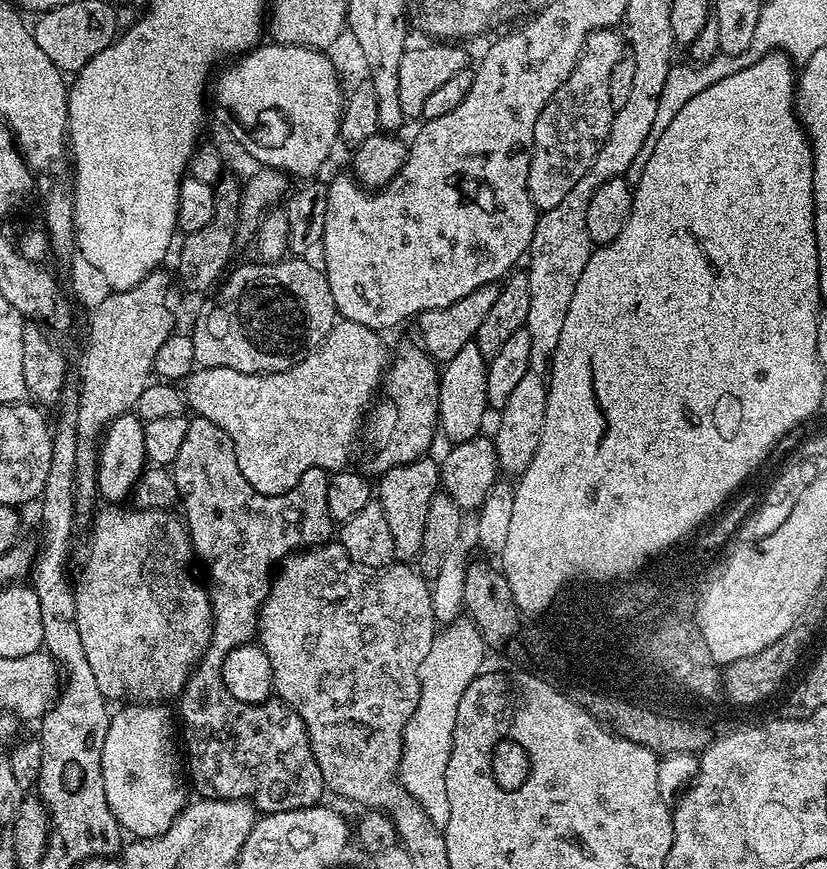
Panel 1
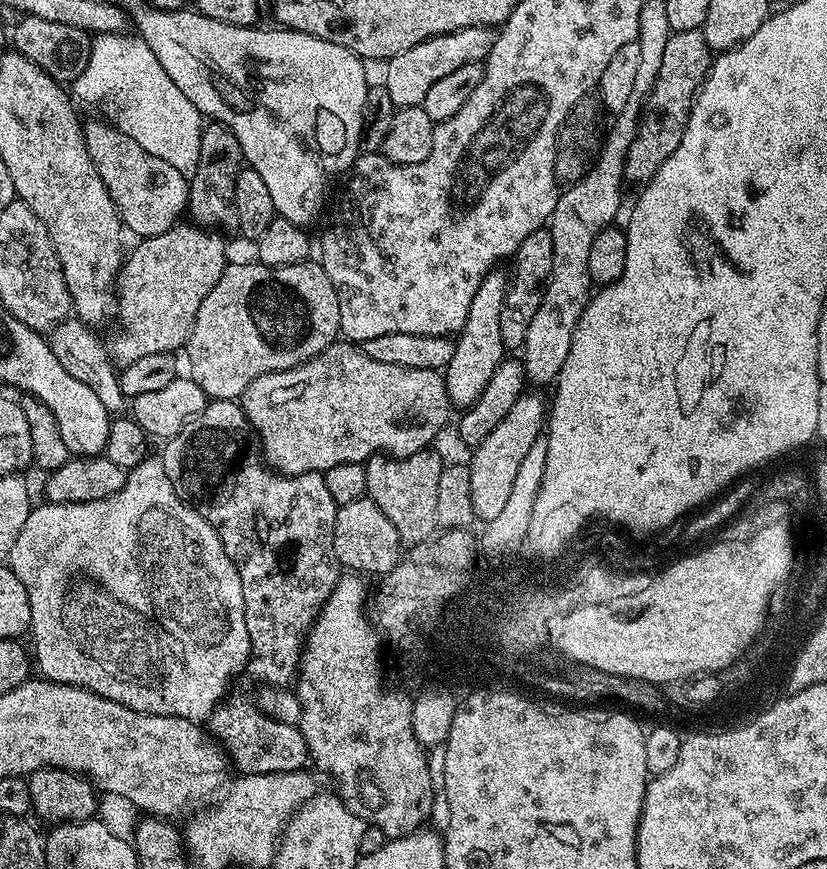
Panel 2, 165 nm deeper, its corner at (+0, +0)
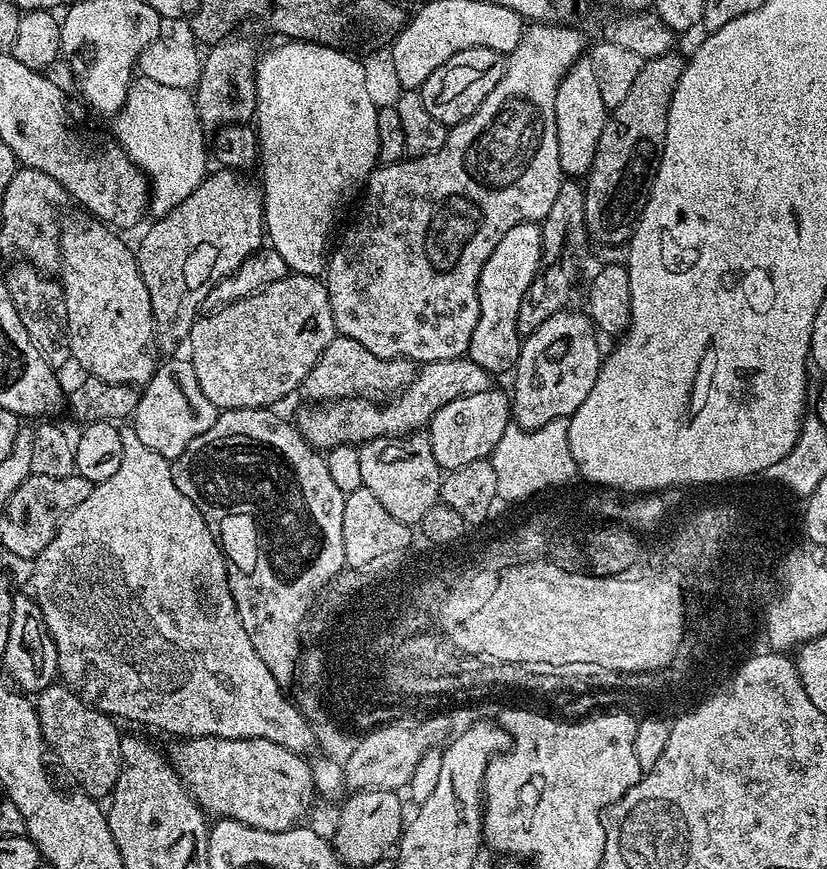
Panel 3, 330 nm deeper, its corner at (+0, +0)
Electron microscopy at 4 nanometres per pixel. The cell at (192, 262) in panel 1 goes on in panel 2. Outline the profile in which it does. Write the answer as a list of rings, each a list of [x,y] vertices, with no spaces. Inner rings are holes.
[[[205,123],[202,130],[202,150],[198,150],[198,166],[191,173],[188,182],[187,215],[202,228],[209,230],[230,230],[236,228],[238,210],[234,198],[234,182],[245,163],[242,146],[238,138],[225,124]]]

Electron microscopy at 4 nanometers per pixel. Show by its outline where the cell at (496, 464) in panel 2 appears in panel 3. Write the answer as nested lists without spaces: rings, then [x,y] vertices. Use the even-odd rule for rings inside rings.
[[[572,311],[546,318],[534,334],[523,337],[510,387],[512,420],[519,428],[537,428],[551,420],[572,416],[594,387],[602,363],[596,325],[583,311]]]

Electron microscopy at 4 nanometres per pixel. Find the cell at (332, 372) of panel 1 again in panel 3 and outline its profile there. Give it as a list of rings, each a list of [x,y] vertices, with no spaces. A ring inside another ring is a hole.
[[[439,360],[423,365],[416,379],[410,381],[399,394],[393,395],[389,404],[371,404],[368,398],[316,402],[308,406],[312,408],[301,410],[298,429],[317,450],[327,450],[339,444],[359,446],[379,436],[407,436],[409,432],[423,429],[429,424],[434,414],[446,406],[446,402],[454,402],[454,398],[466,398],[470,394],[482,394],[493,386],[493,373],[482,370],[482,366],[473,360]]]

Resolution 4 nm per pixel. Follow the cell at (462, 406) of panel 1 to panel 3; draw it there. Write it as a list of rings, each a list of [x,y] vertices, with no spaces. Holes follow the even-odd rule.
[[[530,220],[510,226],[510,230],[498,238],[498,246],[494,246],[490,258],[486,258],[486,266],[482,266],[482,274],[478,278],[478,326],[474,326],[474,334],[470,334],[466,353],[467,359],[482,366],[482,370],[499,374],[511,373],[515,369],[522,343],[518,334],[518,309],[522,294],[526,294],[530,282],[534,282],[541,258],[540,225]]]

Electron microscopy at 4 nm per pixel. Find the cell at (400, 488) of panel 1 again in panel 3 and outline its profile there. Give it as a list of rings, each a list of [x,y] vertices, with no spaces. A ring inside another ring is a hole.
[[[417,430],[409,432],[407,436],[379,436],[373,440],[366,440],[359,445],[362,458],[362,482],[370,494],[375,494],[378,502],[398,522],[409,526],[419,525],[423,515],[440,500],[440,482],[442,470],[438,462],[434,462],[434,450],[430,446],[427,435]]]

